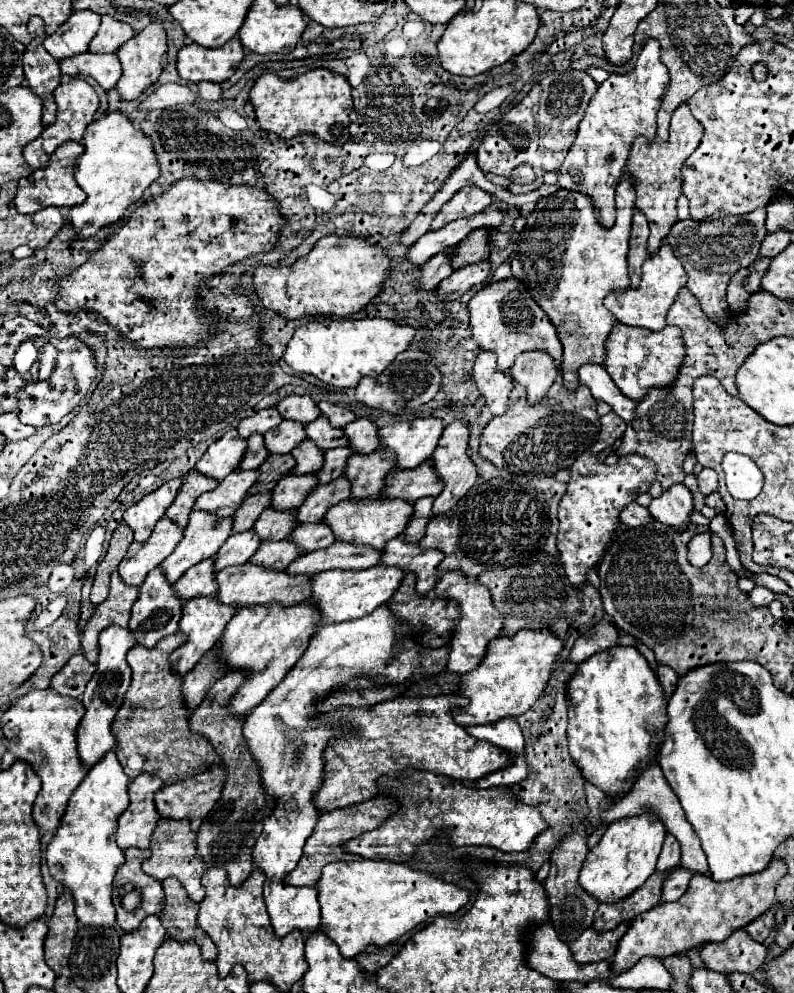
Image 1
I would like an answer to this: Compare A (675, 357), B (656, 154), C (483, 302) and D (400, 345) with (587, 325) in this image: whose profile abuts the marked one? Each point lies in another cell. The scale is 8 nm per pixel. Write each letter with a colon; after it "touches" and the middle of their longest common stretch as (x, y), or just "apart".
A: touches (604, 342)
B: touches (632, 188)
C: touches (545, 315)
D: apart

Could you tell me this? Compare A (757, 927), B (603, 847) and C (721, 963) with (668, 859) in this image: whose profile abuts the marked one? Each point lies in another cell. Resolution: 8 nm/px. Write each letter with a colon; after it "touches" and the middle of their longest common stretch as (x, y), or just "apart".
A: apart
B: touches (660, 851)
C: apart

